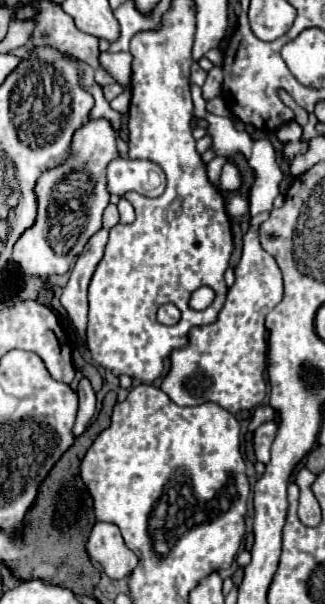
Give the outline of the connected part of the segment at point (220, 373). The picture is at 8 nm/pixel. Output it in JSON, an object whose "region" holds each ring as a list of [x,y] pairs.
{"region":[[[261,213],[251,219],[251,227],[243,237],[243,255],[235,269],[235,285],[227,293],[219,319],[211,325],[193,327],[189,333],[189,345],[171,355],[171,371],[163,379],[161,389],[177,405],[193,407],[213,401],[223,409],[237,413],[257,407],[265,399],[265,317],[283,299],[283,275],[275,259],[261,247],[257,235],[257,229],[267,215],[269,213]]]}

